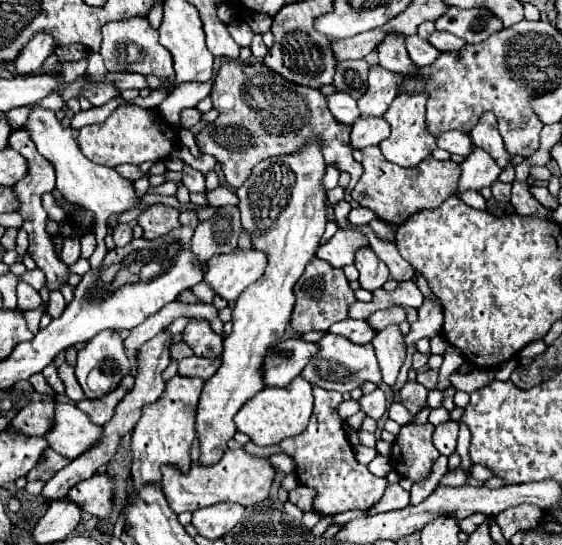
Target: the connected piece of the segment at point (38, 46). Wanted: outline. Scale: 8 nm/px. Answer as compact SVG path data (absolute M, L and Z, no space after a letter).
M38 33L34 35L32 41L28 41L28 45L20 51L18 59L16 59L16 73L18 75L32 75L32 73L38 73L40 65L44 63L44 59L52 53L52 37L46 35L46 33Z

